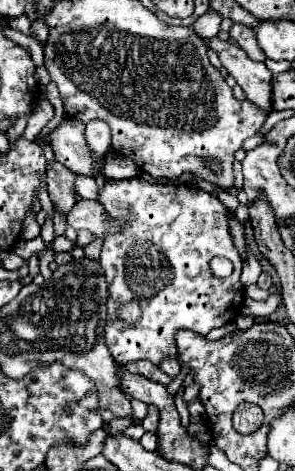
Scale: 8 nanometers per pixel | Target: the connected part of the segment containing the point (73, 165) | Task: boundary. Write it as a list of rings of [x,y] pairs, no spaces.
[[[65,117],[51,133],[49,145],[53,149],[55,161],[65,165],[73,173],[89,175],[93,173],[93,155],[89,155],[85,141],[85,125],[77,119]]]

